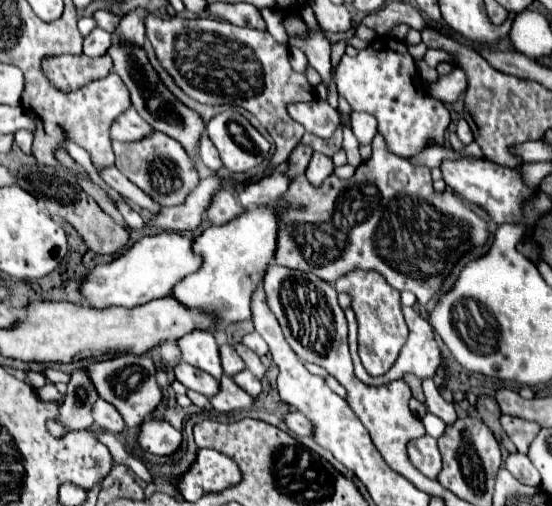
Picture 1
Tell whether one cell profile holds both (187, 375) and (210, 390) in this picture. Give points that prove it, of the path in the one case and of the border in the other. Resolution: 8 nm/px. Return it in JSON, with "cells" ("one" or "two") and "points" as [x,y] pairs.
{"cells":"one","points":[[208,389]]}

